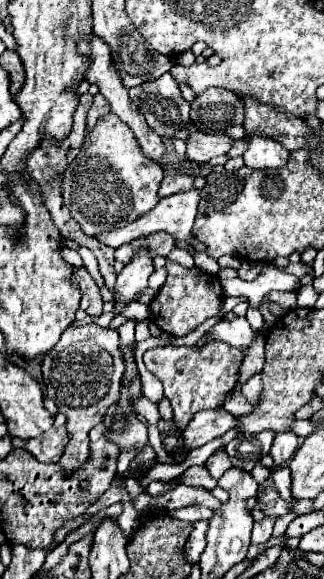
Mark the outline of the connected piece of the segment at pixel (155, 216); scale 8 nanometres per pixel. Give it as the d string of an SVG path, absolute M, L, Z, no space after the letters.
M190 188L186 192L180 192L180 194L172 194L168 198L162 198L154 210L150 210L148 214L136 218L134 222L130 222L128 226L124 228L118 228L118 230L112 230L112 232L104 232L100 234L100 242L106 244L106 246L112 246L112 248L118 248L120 244L126 244L126 242L132 242L140 236L146 236L146 234L152 234L152 232L158 232L158 230L164 230L168 234L172 234L176 240L184 240L191 244L196 250L205 252L206 247L204 244L194 240L192 236L192 224L194 224L194 218L196 218L196 212L198 212L198 202L200 202L200 190L198 188Z

